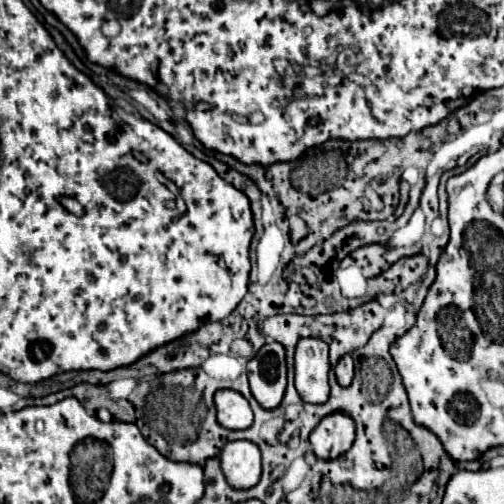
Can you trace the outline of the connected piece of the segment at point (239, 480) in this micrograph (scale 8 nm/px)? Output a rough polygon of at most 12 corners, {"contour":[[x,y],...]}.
{"contour":[[249,440],[227,442],[221,468],[233,488],[261,478],[261,452]]}

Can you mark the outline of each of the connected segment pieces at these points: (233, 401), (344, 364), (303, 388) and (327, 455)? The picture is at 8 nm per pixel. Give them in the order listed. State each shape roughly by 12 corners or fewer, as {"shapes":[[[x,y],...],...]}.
{"shapes":[[[235,390],[215,394],[217,422],[229,430],[253,424],[249,402]],[[347,354],[335,366],[337,382],[349,386],[353,380],[353,360]],[[301,338],[295,388],[305,402],[329,398],[329,346]],[[347,414],[325,416],[311,432],[321,460],[343,456],[355,440]]]}

